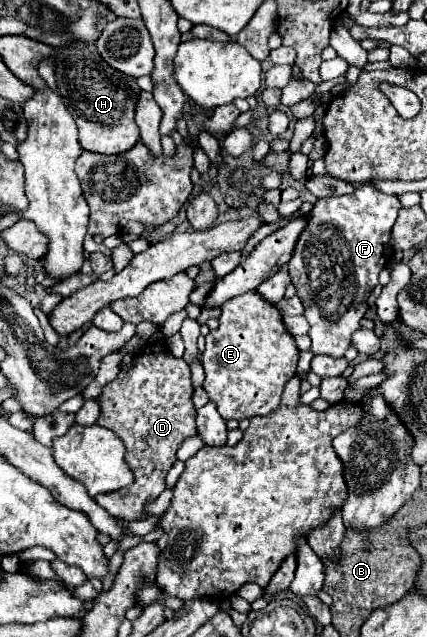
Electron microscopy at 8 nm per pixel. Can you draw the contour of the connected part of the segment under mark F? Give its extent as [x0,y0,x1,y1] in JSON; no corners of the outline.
[288,185,402,357]

